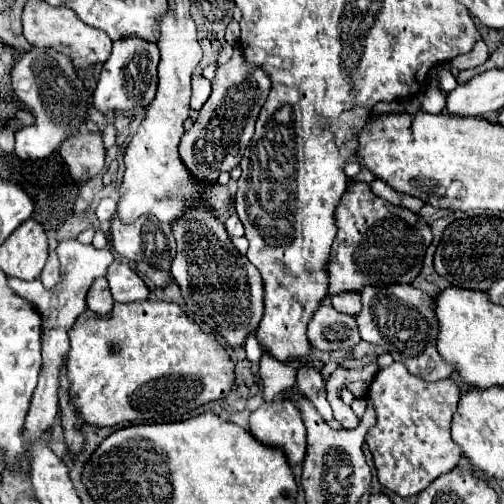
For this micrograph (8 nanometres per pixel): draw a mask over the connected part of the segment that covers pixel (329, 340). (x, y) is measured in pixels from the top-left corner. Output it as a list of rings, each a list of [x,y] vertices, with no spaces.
[[[328,302],[320,304],[320,308],[314,312],[306,336],[316,350],[328,352],[354,348],[360,342],[356,318],[336,312]]]

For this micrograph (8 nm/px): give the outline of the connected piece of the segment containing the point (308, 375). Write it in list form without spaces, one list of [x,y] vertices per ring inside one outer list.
[[[300,362],[296,368],[296,380],[298,380],[298,388],[300,392],[304,392],[304,396],[316,406],[316,410],[320,412],[320,416],[330,422],[332,420],[332,408],[326,400],[326,390],[324,388],[324,380],[320,376],[320,372],[312,366],[308,366],[306,362]]]

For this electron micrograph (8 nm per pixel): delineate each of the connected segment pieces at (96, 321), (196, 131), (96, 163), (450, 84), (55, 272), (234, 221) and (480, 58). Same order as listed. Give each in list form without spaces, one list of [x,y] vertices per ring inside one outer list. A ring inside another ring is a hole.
[[[144,300],[114,304],[114,310],[108,316],[98,316],[86,310],[68,334],[70,396],[86,424],[118,426],[122,422],[140,422],[148,418],[178,418],[202,404],[226,398],[234,388],[234,362],[226,348],[212,334],[202,332],[196,322],[190,322],[190,318],[174,302]],[[110,342],[120,344],[118,354],[110,352]]]
[[[236,46],[228,62],[218,64],[212,80],[212,94],[200,110],[194,126],[184,132],[178,154],[180,160],[190,168],[190,174],[204,182],[216,182],[220,172],[230,172],[240,164],[240,156],[254,134],[256,118],[270,94],[270,78],[256,64],[242,60],[242,50]]]
[[[78,132],[60,146],[60,156],[76,182],[84,182],[104,168],[104,152],[102,132]]]
[[[440,70],[438,72],[438,84],[440,84],[444,94],[450,94],[456,88],[456,78],[454,78],[454,74],[450,70]]]
[[[50,252],[50,258],[42,270],[42,276],[40,276],[40,282],[46,286],[46,288],[54,288],[60,280],[60,268],[58,268],[58,256],[56,252]]]
[[[232,214],[228,220],[226,220],[226,230],[230,236],[244,236],[244,226],[242,222],[238,220],[236,214]]]
[[[478,40],[468,54],[462,54],[462,56],[450,60],[450,66],[456,70],[468,70],[468,68],[476,68],[476,66],[484,64],[486,60],[488,60],[488,48],[482,40]]]

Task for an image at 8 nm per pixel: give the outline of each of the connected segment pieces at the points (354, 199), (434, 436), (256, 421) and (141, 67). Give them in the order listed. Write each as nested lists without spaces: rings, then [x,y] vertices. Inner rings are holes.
[[[356,182],[342,194],[334,216],[338,234],[326,266],[330,280],[328,298],[340,292],[362,292],[366,286],[410,284],[420,274],[422,258],[432,242],[432,232],[418,214],[376,198],[368,184]]]
[[[392,362],[374,374],[368,398],[376,412],[376,424],[368,430],[366,444],[372,452],[378,482],[384,488],[402,498],[420,494],[432,480],[458,464],[462,452],[450,438],[450,420],[460,396],[458,380],[426,382],[410,374],[400,362]]]
[[[290,400],[262,404],[250,414],[250,432],[268,446],[284,448],[290,462],[304,460],[306,426]]]
[[[126,36],[126,40],[116,40],[112,48],[112,56],[106,60],[96,92],[94,92],[94,106],[100,112],[122,112],[122,110],[134,110],[144,108],[154,100],[156,86],[158,86],[158,46],[142,40],[140,36]]]

